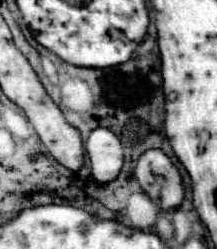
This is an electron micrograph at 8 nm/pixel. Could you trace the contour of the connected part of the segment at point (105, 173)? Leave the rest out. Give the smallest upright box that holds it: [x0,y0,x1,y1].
[85,127,125,185]

